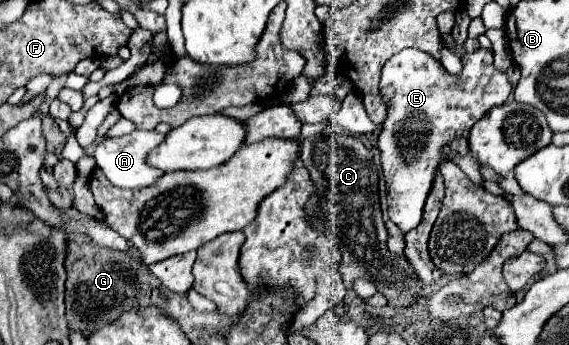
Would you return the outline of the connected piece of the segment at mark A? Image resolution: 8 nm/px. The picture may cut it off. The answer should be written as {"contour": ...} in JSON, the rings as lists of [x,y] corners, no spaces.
{"contour":[[[134,130],[128,136],[100,140],[94,150],[94,158],[96,158],[96,164],[102,168],[102,172],[114,186],[146,188],[146,186],[152,186],[154,182],[158,182],[158,178],[162,178],[162,174],[164,174],[158,168],[150,168],[150,164],[146,162],[146,154],[150,154],[150,150],[158,148],[162,144],[162,140],[164,140],[164,134],[160,134],[156,130]]]}

